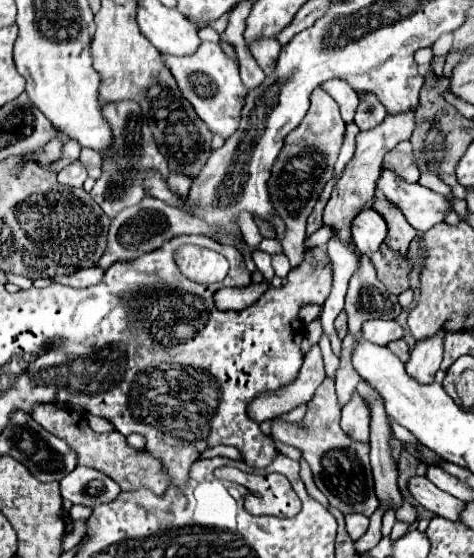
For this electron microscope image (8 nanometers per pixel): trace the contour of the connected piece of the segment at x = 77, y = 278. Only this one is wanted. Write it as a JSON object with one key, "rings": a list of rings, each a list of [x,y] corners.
{"rings":[[[95,266],[95,268],[87,268],[83,272],[75,272],[71,276],[59,276],[59,278],[55,278],[55,282],[69,284],[73,288],[89,288],[89,286],[99,284],[99,280],[103,280],[103,274],[105,274],[105,270]]]}

